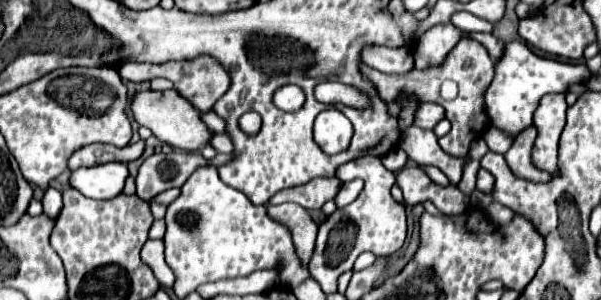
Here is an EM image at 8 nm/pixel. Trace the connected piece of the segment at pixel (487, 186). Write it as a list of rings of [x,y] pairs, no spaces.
[[[479,170],[479,174],[477,174],[477,190],[479,192],[493,192],[493,176],[487,172],[487,170]]]

